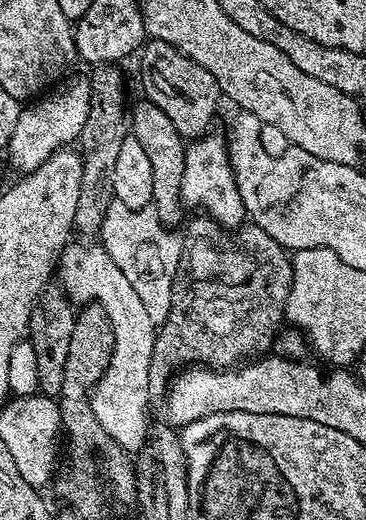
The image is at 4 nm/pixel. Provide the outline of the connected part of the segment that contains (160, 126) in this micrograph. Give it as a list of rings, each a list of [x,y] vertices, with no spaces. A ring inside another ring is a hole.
[[[141,101],[133,111],[131,108],[130,135],[138,141],[138,145],[142,145],[146,158],[150,160],[150,178],[154,181],[154,193],[150,206],[157,211],[158,219],[164,223],[164,226],[171,229],[179,228],[186,215],[186,208],[180,202],[185,139],[178,133],[178,129],[174,129],[170,117],[166,117],[162,109],[147,101]]]

